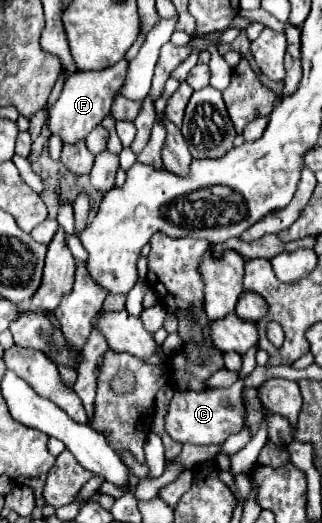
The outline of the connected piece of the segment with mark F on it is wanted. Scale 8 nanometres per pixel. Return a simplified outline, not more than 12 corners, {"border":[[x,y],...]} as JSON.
{"border":[[128,62],[68,76],[50,136],[76,144],[110,112]]}

